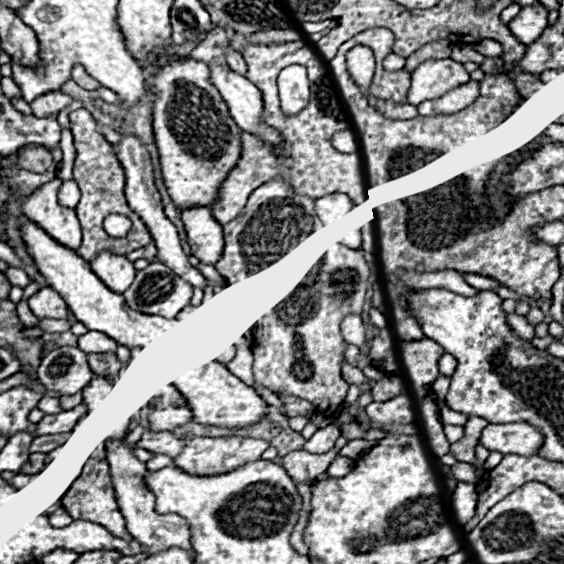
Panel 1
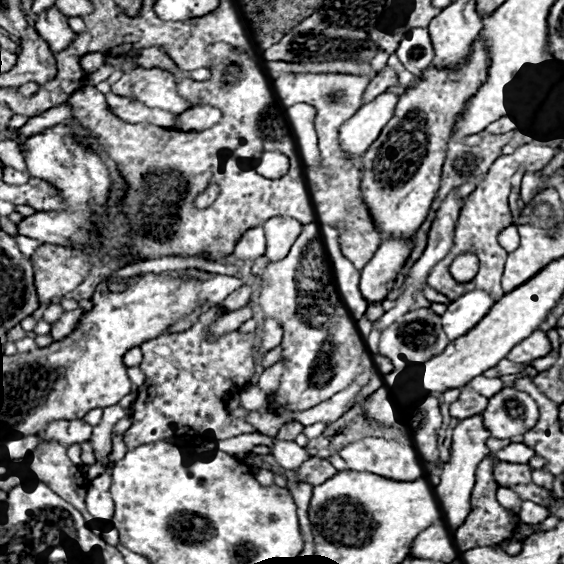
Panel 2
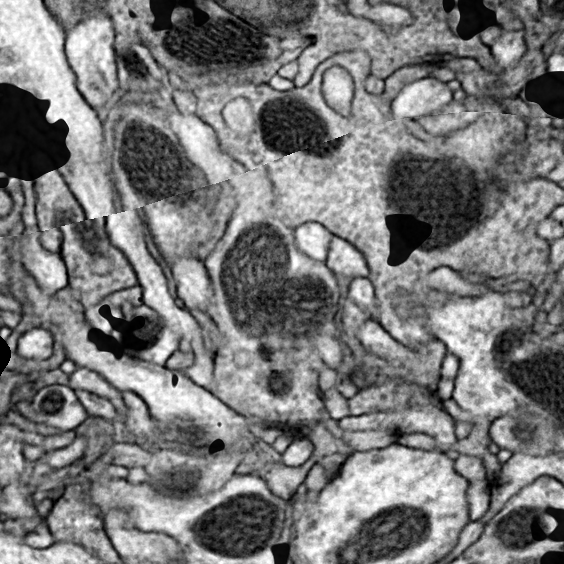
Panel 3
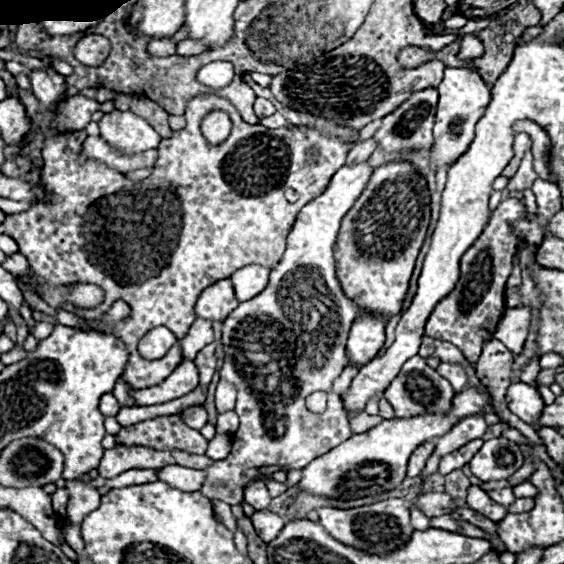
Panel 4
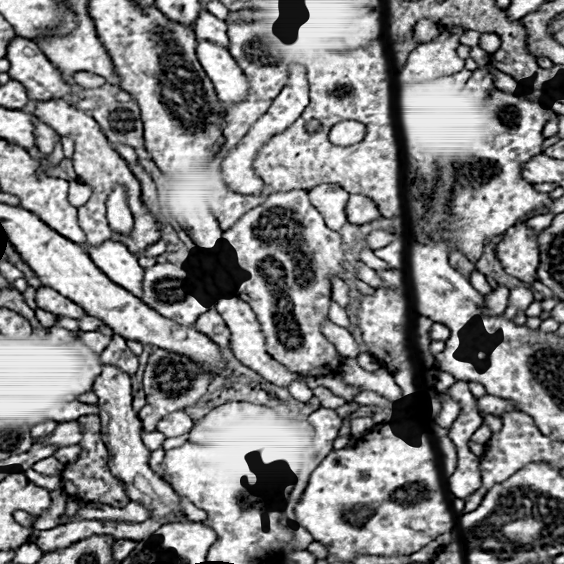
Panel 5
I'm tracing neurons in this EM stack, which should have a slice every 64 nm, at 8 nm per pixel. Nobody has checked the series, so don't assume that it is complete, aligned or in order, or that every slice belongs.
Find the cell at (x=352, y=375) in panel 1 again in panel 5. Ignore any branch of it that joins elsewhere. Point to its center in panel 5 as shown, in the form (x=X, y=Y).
(x=346, y=347)

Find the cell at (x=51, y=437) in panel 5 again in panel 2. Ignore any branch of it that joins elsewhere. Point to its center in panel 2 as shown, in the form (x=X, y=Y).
(x=506, y=473)

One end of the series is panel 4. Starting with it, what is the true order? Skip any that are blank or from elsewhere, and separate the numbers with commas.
4, 3, 1, 2, 5

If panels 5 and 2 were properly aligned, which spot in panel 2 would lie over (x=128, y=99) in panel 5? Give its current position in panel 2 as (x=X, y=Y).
(x=462, y=144)

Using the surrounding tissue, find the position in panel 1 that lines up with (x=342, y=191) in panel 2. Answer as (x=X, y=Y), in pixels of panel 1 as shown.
(x=247, y=154)

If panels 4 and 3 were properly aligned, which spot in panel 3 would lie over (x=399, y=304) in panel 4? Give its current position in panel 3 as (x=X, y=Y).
(x=165, y=255)

